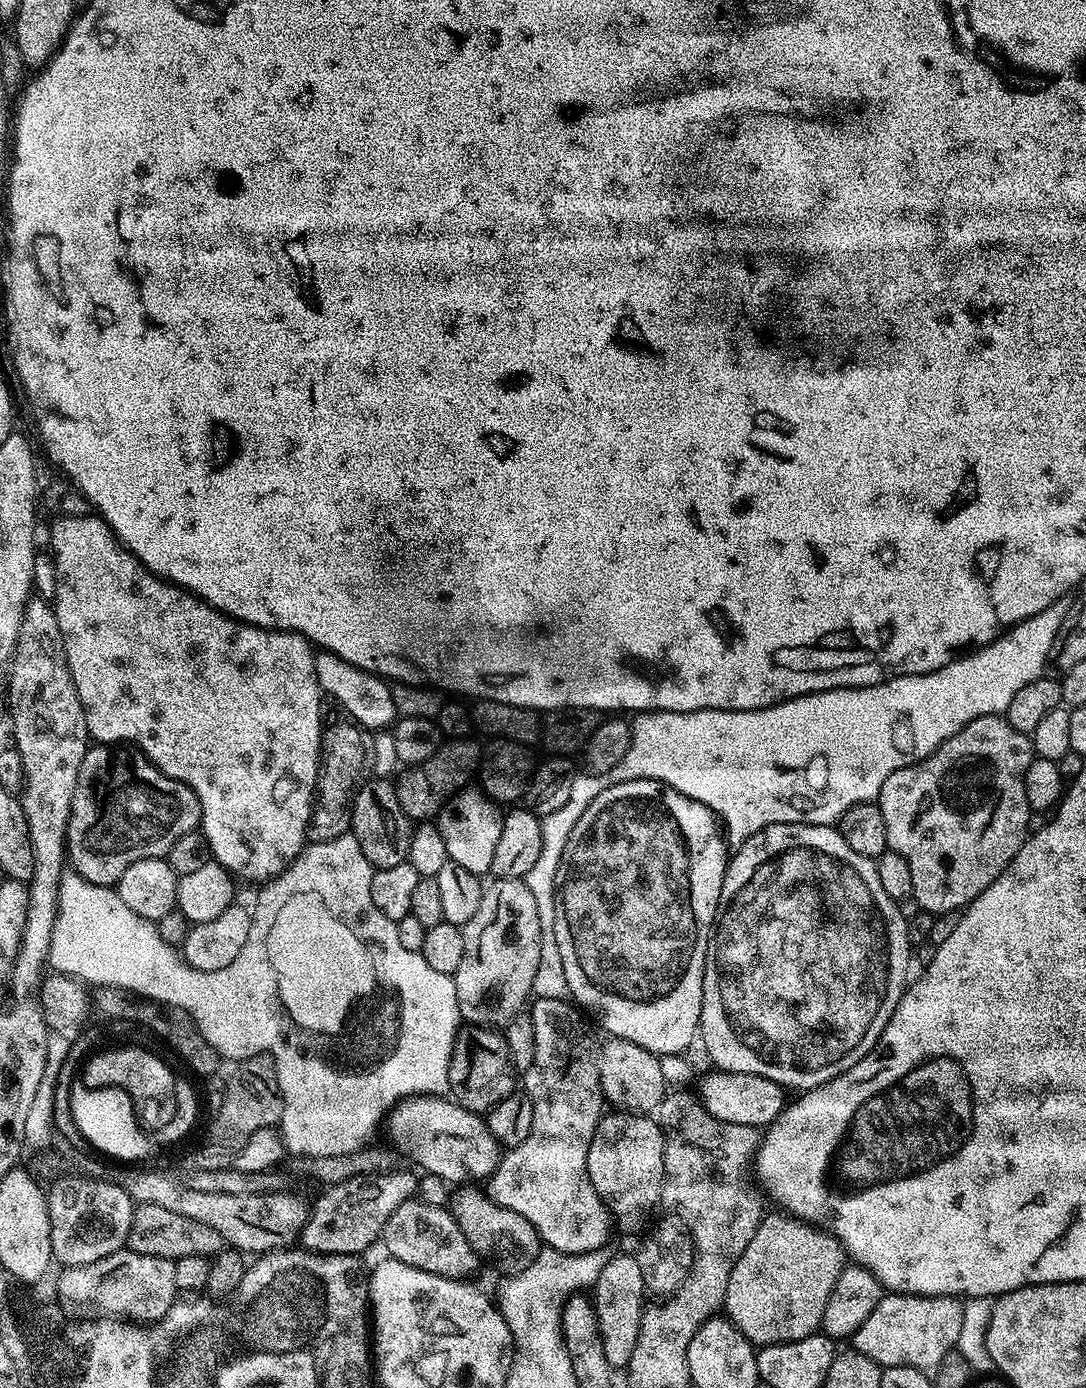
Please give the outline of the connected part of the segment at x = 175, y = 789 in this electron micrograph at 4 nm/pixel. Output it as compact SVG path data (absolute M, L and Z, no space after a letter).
M92 746L89 747L86 758L82 758L82 766L78 770L78 782L74 786L74 798L70 806L70 818L68 819L68 839L66 841L66 860L70 865L71 871L77 872L86 882L95 884L115 885L117 880L122 878L122 874L134 862L154 858L155 856L167 857L170 846L182 838L182 834L190 834L197 831L200 827L200 800L197 798L194 790L158 770L144 757L144 753L139 750L133 750L128 746Z

